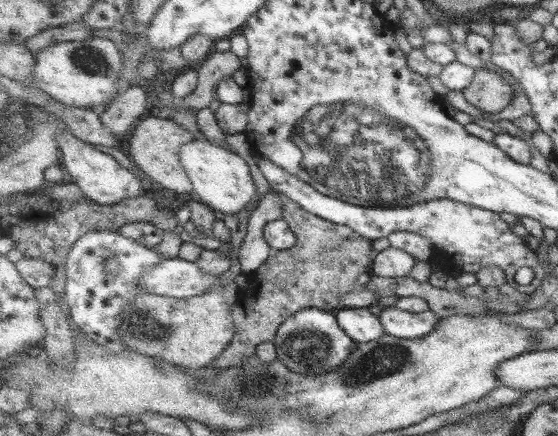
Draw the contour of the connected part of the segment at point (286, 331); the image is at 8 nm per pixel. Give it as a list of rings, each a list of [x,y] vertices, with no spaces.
[[[318,308],[302,310],[288,318],[275,343],[279,349],[279,359],[288,365],[291,371],[314,376],[336,371],[362,346],[353,336],[348,335],[336,314],[320,311]]]

